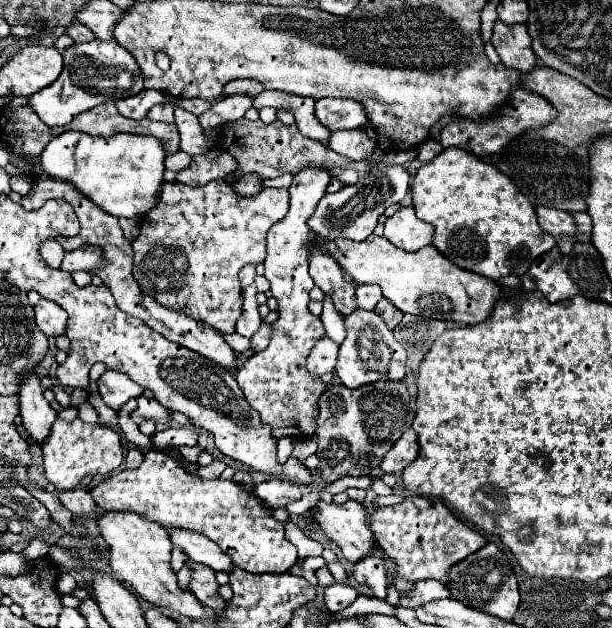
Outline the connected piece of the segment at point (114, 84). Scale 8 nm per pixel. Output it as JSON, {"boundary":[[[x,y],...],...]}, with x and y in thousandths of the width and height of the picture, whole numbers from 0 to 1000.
{"boundary":[[[152,64],[142,70],[119,70],[103,83],[103,92],[103,118],[83,137],[77,137],[77,143],[64,143],[64,150],[47,153],[44,166],[64,182],[64,188],[77,201],[106,201],[119,191],[119,185],[152,169],[162,169],[178,159],[211,156],[234,143],[234,121],[221,92],[188,64]]]}

